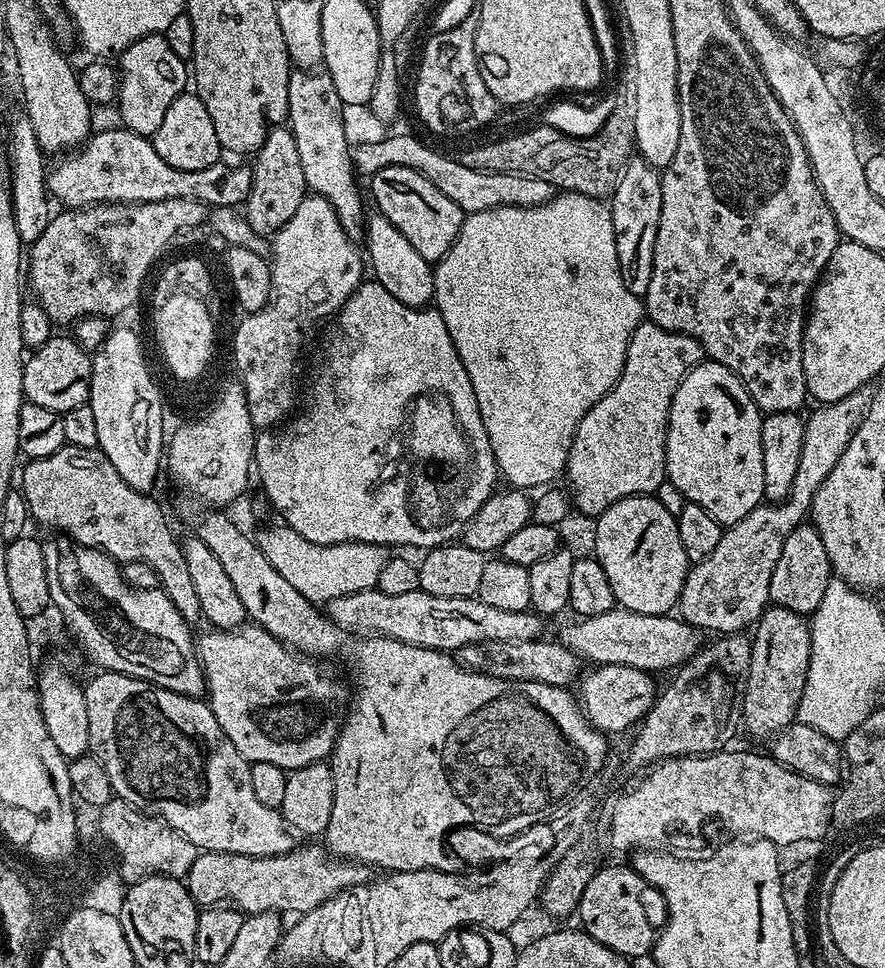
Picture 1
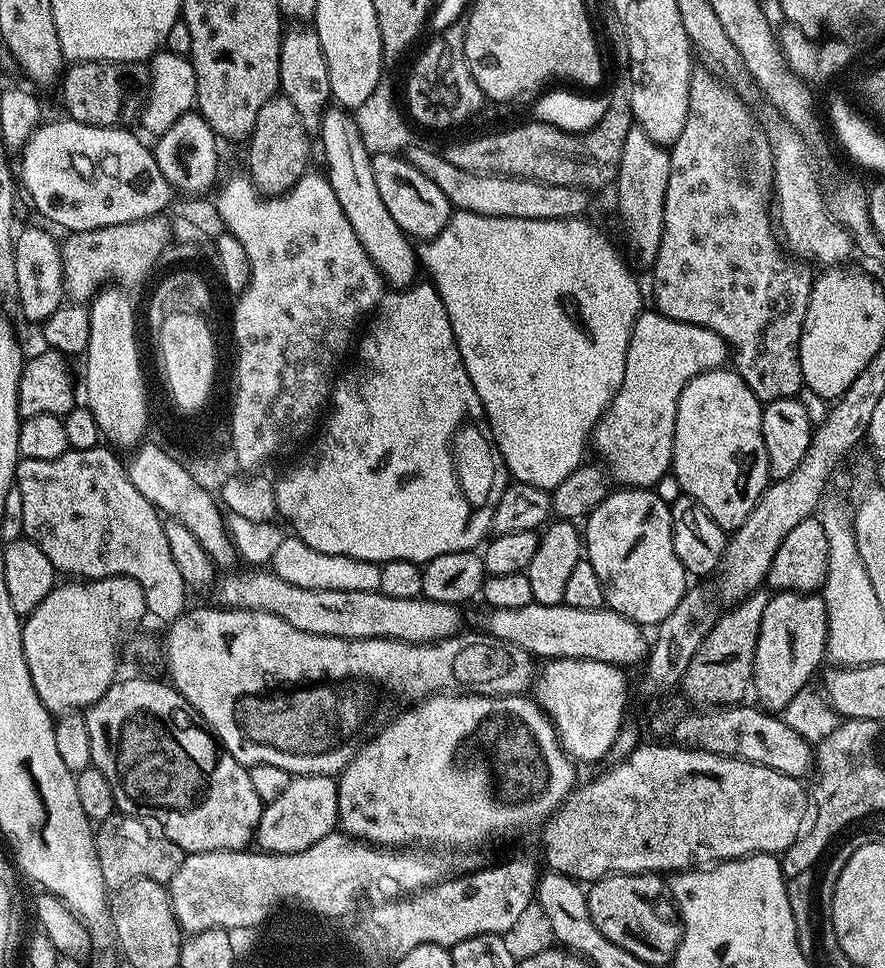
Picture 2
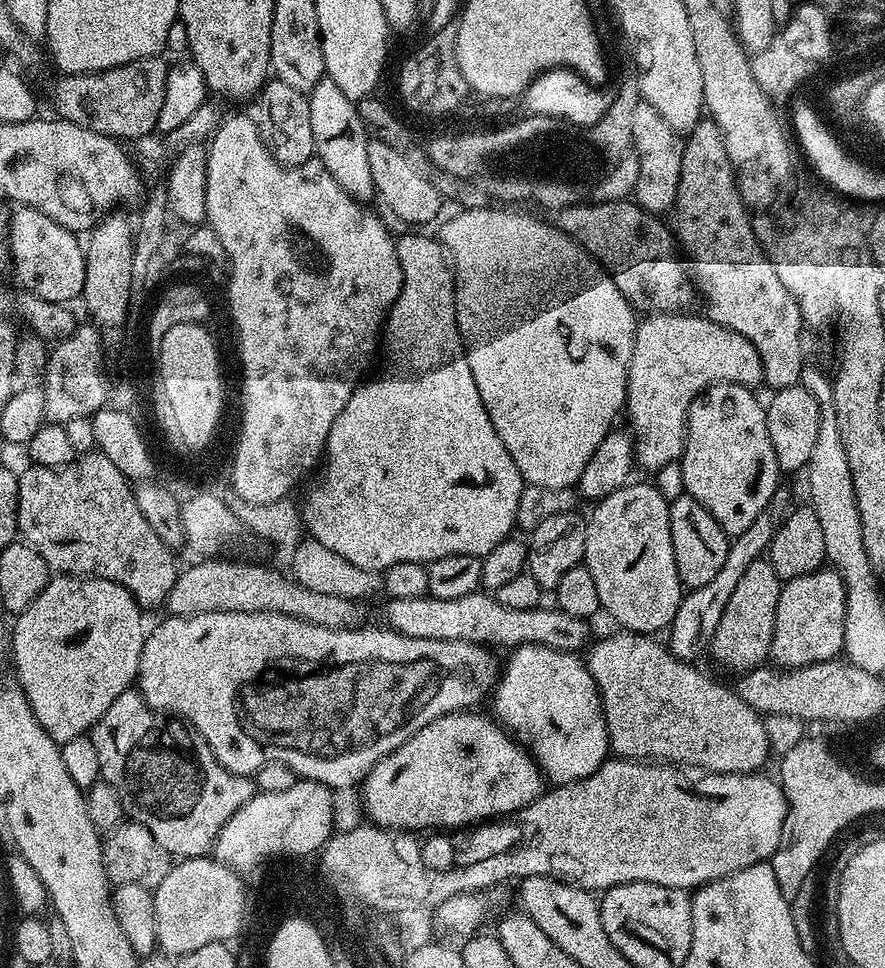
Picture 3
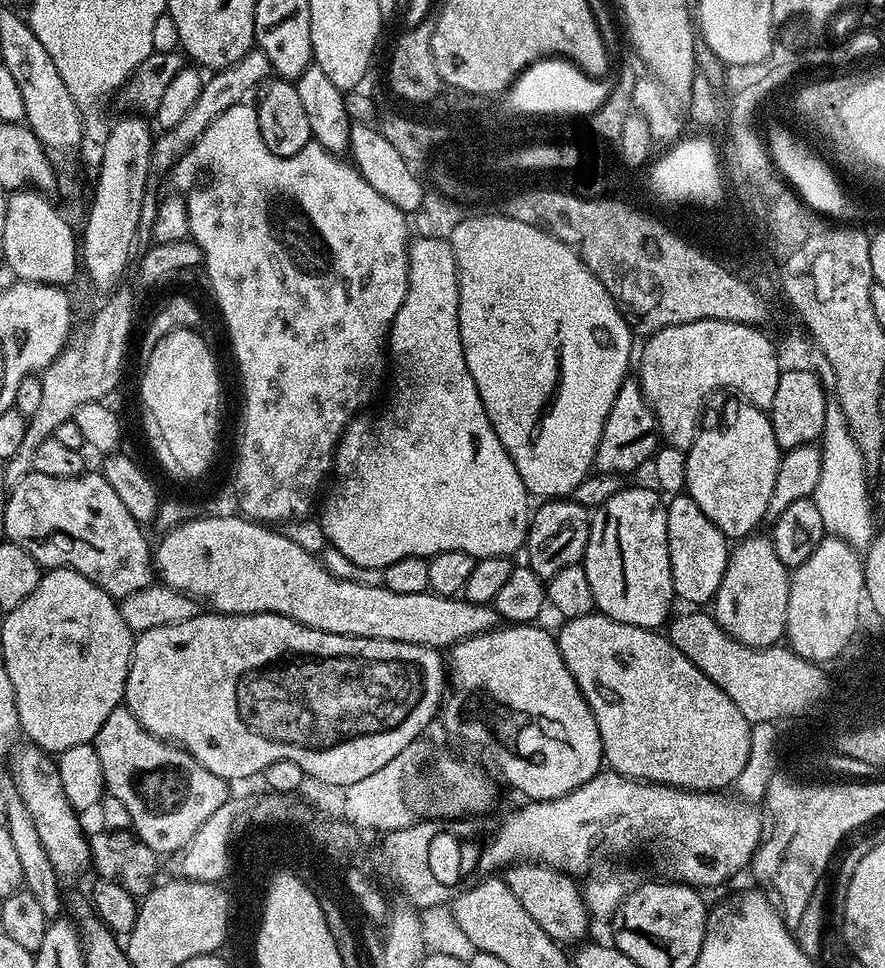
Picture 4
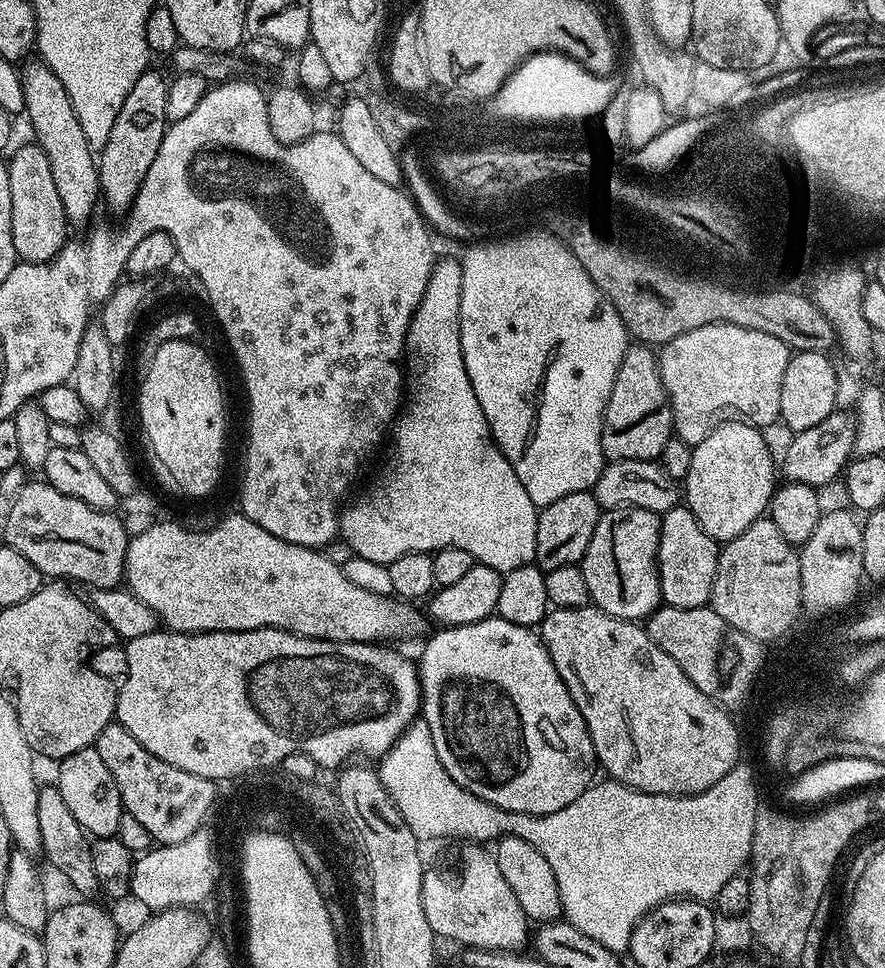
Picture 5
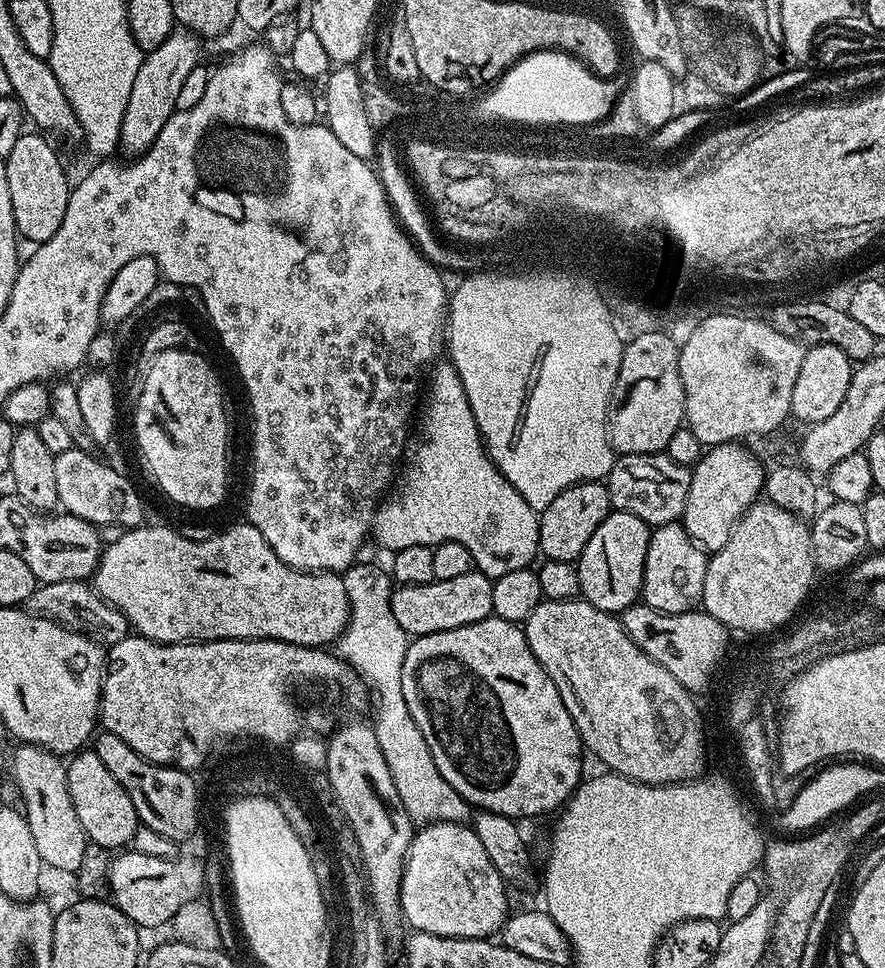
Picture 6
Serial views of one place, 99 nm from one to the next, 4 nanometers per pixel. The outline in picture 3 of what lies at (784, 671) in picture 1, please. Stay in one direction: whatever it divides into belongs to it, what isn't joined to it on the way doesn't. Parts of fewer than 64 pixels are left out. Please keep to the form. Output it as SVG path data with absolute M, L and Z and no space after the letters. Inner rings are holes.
M822 566L816 572L802 574L793 580L783 581L778 594L778 606L774 614L774 638L770 660L777 669L805 668L823 660L837 659L844 651L844 627L846 626L847 594L843 578L831 567Z

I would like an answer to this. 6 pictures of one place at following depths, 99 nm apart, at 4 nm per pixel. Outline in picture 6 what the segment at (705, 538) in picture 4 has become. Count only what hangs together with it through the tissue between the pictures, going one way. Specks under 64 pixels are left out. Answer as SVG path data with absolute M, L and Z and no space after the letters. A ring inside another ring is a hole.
M683 523L657 524L646 546L646 566L642 574L642 602L662 613L695 611L704 599L709 553L695 544Z

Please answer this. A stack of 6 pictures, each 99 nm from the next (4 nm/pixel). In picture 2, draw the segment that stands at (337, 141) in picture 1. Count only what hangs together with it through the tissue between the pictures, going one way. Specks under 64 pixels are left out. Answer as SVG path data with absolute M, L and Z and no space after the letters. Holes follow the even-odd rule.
M304 22L292 25L293 28L285 27L280 37L280 92L287 100L294 102L294 110L298 110L298 118L302 118L304 129L310 134L316 134L320 130L324 109L329 107L332 100L330 70L326 70L326 54L322 54L322 42L318 42L315 27Z

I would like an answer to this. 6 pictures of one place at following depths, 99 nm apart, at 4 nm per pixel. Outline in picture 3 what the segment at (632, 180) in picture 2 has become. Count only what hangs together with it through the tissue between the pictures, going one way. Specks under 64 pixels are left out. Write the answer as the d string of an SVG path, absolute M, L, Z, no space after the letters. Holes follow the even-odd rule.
M640 103L634 106L634 134L632 135L632 148L638 158L638 180L634 200L653 214L662 214L673 207L678 194L678 182L682 174L682 154L684 153L684 140L681 133L674 131L654 110L654 106Z

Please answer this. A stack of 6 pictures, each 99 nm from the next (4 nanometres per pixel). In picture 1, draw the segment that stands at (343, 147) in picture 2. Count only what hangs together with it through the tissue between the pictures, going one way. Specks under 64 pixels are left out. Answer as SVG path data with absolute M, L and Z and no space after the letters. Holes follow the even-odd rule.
M379 214L369 215L364 225L362 244L366 249L366 260L370 265L371 275L382 286L386 286L386 290L390 290L390 294L394 294L398 302L411 308L422 308L433 303L433 265L426 258L422 258L422 254L418 254L418 250L414 250L410 242L406 242L406 238L398 231L398 226L394 226L394 222Z

